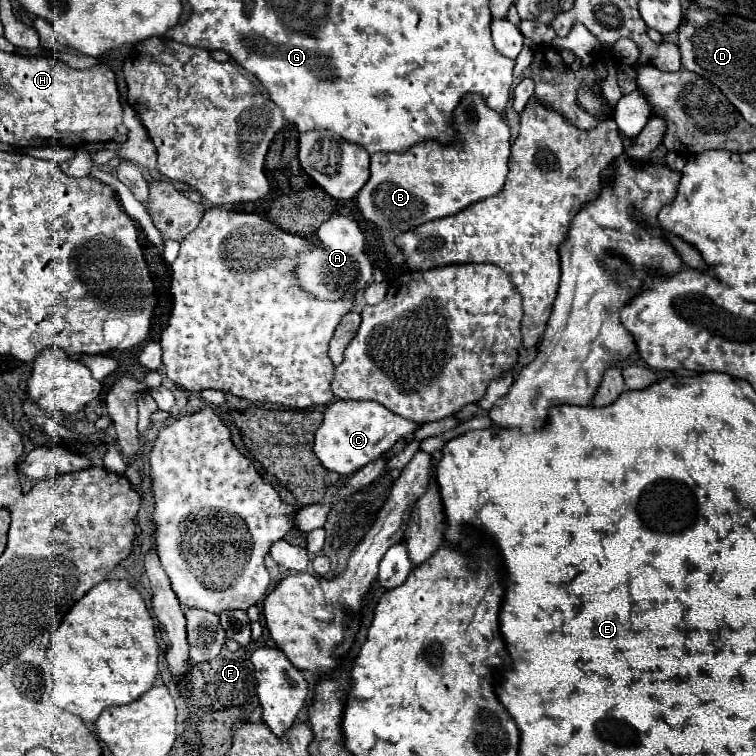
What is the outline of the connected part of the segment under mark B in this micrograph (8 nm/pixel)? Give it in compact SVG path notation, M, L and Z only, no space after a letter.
M465 95L455 111L455 133L457 143L449 147L427 141L409 149L409 153L371 155L371 177L357 195L361 215L377 227L405 233L495 195L505 183L511 149L503 115L493 113L483 97Z

